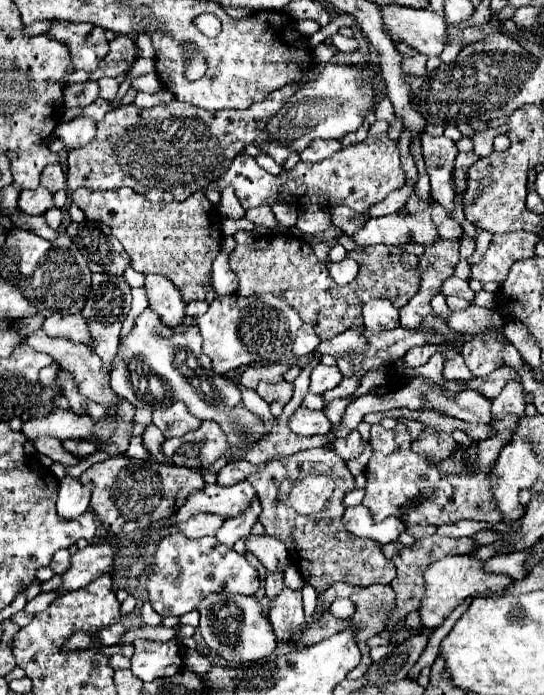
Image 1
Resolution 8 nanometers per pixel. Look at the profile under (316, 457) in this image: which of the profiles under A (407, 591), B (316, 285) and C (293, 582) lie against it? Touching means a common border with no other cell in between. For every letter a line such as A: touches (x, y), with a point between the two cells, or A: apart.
A: touches (392, 563)
B: apart
C: touches (298, 572)

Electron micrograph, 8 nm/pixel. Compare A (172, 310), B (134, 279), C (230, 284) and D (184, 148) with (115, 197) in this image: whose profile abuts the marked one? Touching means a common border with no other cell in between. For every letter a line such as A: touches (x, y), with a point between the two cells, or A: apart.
A: touches (170, 281)
B: touches (137, 269)
C: touches (211, 269)
D: touches (137, 192)

